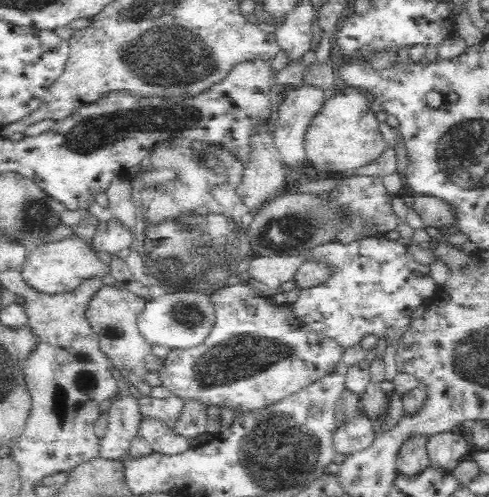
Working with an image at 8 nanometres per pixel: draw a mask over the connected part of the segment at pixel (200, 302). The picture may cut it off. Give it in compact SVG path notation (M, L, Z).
M171 292L164 296L152 298L146 302L144 311L139 314L137 319L138 330L146 342L151 345L168 346L168 348L190 348L197 344L202 344L215 322L215 311L209 295L197 292Z

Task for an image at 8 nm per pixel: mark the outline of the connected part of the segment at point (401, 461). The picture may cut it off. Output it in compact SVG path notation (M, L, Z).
M411 436L400 447L394 462L397 474L412 478L430 466L429 454L426 448L428 439L429 437L426 436Z

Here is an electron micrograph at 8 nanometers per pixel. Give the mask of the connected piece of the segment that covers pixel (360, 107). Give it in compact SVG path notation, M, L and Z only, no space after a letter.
M348 86L346 90L337 90L336 94L329 98L316 112L310 120L310 124L306 126L304 132L304 154L306 160L311 162L312 166L324 171L329 175L342 170L352 170L366 166L375 158L378 158L387 144L382 138L382 133L378 129L378 121L374 116L374 111L370 110L371 97L363 92L360 88Z

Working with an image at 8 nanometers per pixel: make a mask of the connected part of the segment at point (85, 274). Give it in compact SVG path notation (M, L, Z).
M78 236L64 238L60 242L42 242L26 258L20 272L23 280L31 288L38 293L49 294L49 296L74 291L82 282L86 282L90 278L101 279L107 274L111 274L108 264L99 260L92 247Z

